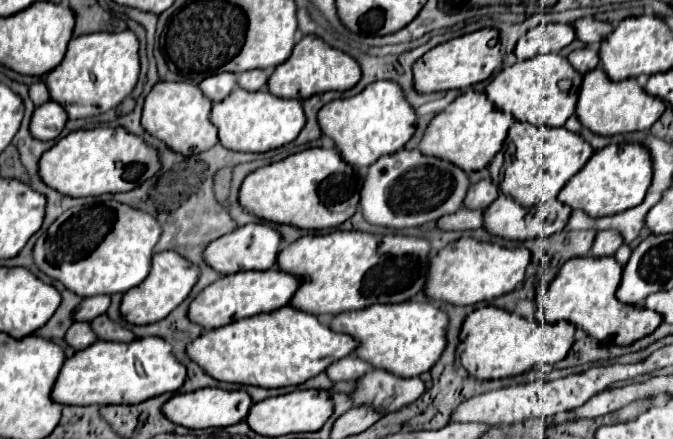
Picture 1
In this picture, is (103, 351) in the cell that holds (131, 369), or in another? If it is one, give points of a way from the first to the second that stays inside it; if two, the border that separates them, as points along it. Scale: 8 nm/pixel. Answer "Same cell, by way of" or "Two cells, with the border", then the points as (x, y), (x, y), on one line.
Same cell, by way of (115, 367)

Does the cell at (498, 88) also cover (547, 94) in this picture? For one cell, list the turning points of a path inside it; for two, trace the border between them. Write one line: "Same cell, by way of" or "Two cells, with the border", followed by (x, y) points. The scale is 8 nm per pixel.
Same cell, by way of (521, 98)

